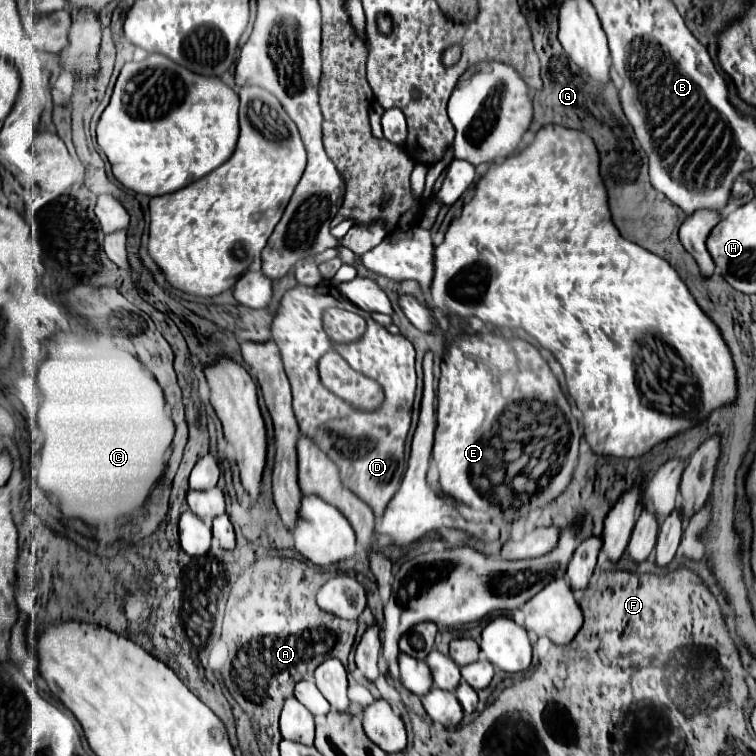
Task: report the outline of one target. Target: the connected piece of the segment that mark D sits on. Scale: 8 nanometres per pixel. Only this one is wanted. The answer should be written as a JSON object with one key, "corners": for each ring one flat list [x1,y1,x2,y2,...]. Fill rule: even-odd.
{"corners":[[321,283,317,287,297,285,289,289,273,319,273,341,281,351,283,367,293,389,293,411,303,435,313,439,321,451,339,467,341,483,363,499,379,517,389,499,401,485,407,463,403,455,405,439,411,425,411,407,415,399,415,349,403,335,391,335,385,327,377,325,369,313,345,299,337,287],[327,307,341,307,359,313,367,319,367,331,359,341,335,345,337,353,359,373,375,379,383,393,383,405,377,411,361,411,351,403,327,393,319,379,317,363,327,353,327,333,323,329,323,313],[337,439,373,439,373,441,337,441]]}

